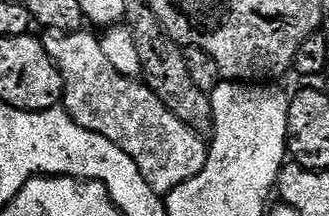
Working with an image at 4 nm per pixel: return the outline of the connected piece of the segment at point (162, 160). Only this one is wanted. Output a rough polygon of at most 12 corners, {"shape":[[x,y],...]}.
{"shape":[[87,33],[41,38],[62,109],[113,140],[155,194],[193,180],[204,135]]}

